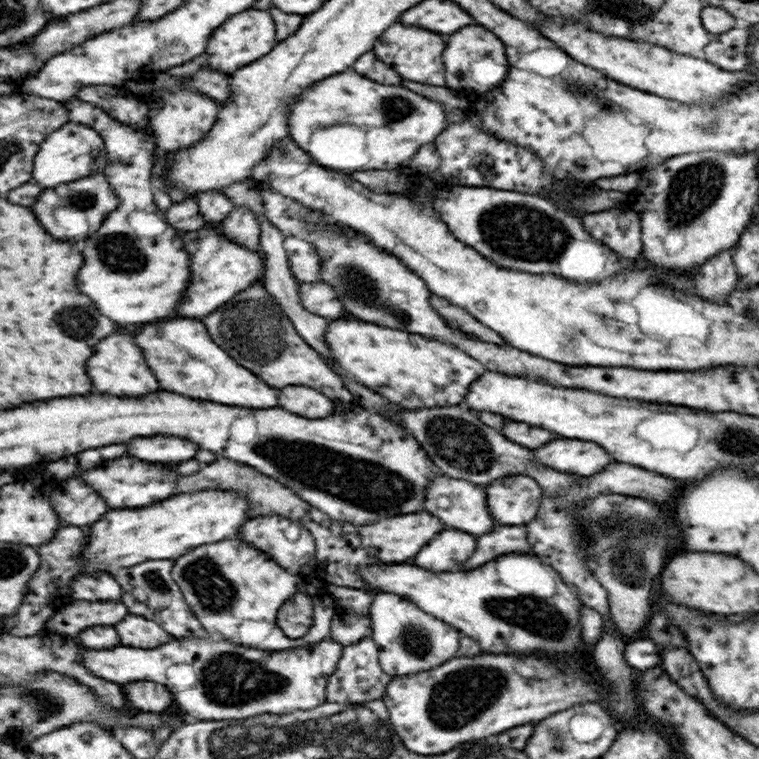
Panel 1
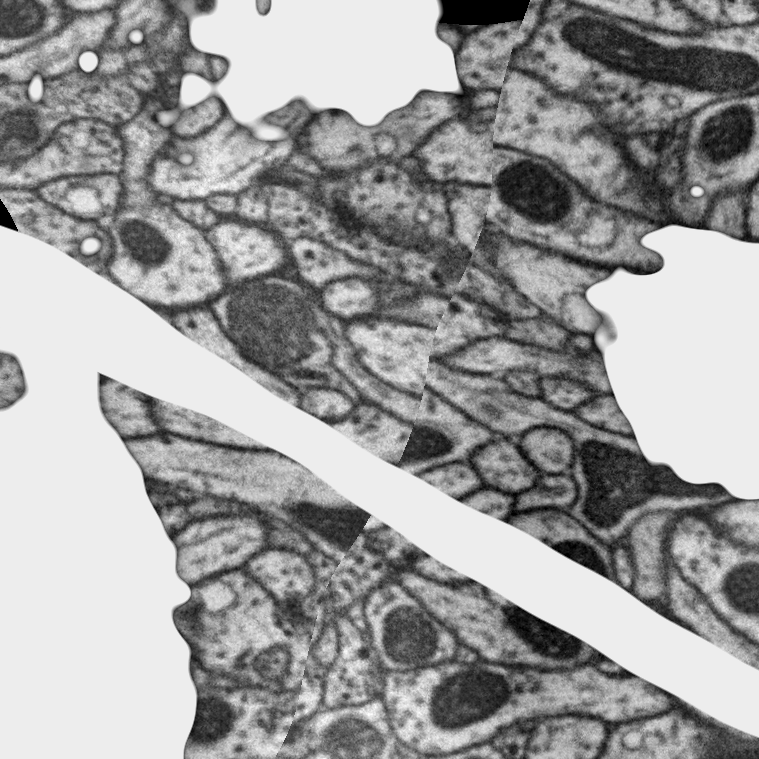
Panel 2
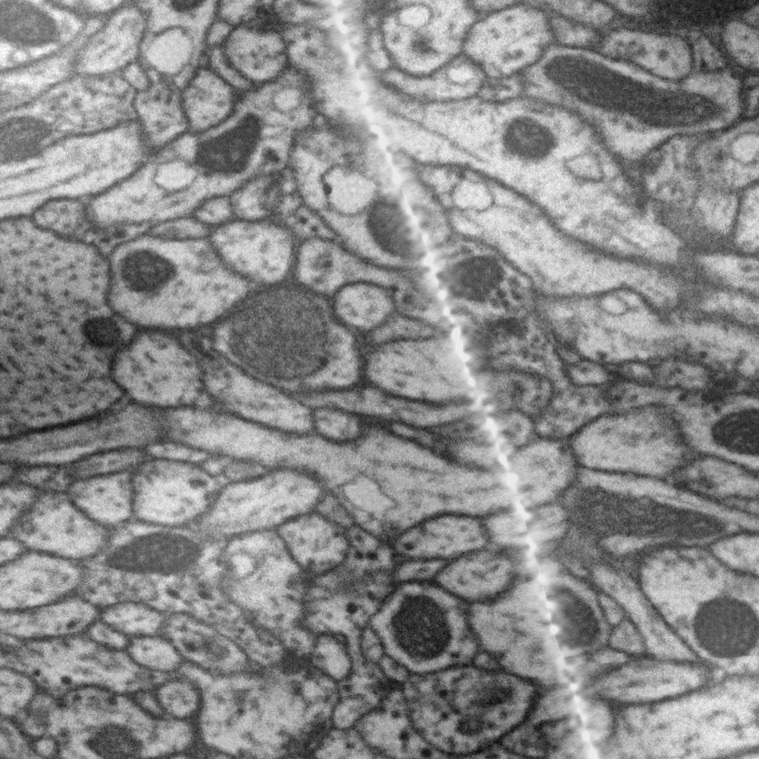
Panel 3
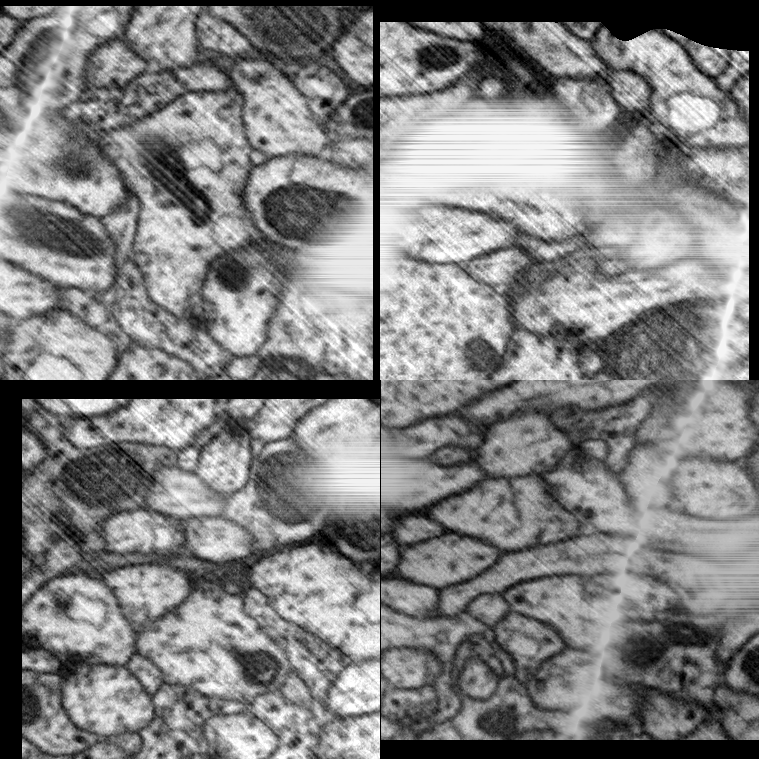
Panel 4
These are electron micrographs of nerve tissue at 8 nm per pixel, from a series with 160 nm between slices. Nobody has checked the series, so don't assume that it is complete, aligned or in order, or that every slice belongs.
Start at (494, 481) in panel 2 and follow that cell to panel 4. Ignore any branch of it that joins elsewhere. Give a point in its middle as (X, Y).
(214, 540)

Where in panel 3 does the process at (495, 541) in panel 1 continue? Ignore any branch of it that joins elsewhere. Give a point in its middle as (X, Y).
(551, 526)

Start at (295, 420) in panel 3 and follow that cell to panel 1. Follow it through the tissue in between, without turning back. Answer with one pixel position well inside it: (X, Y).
(181, 353)

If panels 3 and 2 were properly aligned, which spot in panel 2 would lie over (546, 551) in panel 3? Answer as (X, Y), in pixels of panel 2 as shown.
(575, 510)

